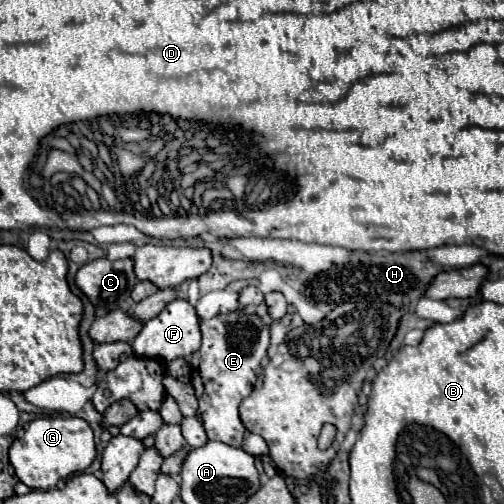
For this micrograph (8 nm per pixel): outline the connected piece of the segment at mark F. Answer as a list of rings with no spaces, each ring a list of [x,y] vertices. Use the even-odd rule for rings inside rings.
[[[173,299],[157,317],[147,321],[141,333],[133,341],[133,349],[137,357],[151,357],[173,361],[177,357],[189,357],[201,345],[201,331],[199,331],[199,315],[195,307],[187,299]]]

